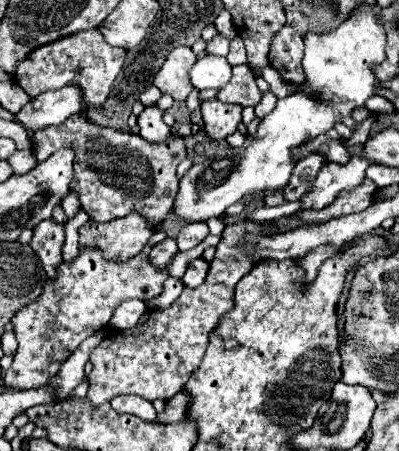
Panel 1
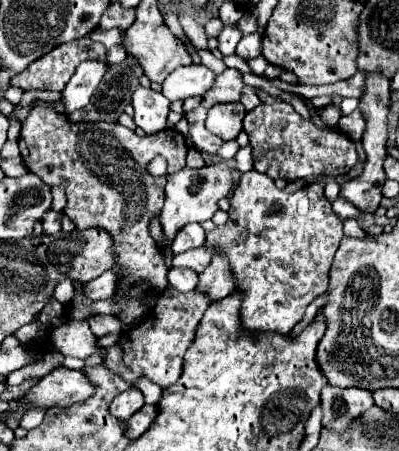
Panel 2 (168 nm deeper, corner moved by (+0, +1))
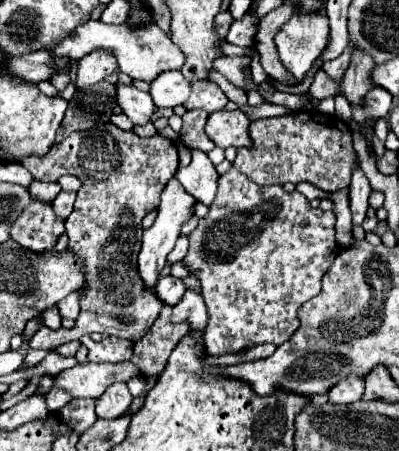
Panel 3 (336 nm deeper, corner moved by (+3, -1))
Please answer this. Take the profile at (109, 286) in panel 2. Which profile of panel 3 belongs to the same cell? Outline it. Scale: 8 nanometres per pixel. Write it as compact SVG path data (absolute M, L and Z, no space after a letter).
M82 290L80 292L72 292L68 298L60 300L56 306L62 314L62 318L72 318L76 320L78 314L80 314L80 298L82 298Z

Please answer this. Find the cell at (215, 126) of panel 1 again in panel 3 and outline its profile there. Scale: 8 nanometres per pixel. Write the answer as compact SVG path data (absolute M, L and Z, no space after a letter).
M218 110L208 116L206 134L220 148L228 148L228 146L242 148L242 146L250 146L252 142L248 134L248 126L250 120L240 110L232 110L232 112Z

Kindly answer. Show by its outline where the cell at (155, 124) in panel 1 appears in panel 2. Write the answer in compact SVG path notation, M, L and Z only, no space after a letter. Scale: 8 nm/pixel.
M137 86L131 94L131 104L135 108L135 124L145 134L155 134L165 130L167 114L169 114L169 100L151 88Z

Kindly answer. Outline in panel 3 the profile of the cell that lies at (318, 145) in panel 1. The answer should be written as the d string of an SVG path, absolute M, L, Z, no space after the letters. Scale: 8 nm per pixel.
M290 112L286 116L260 118L250 124L252 146L240 148L234 160L234 168L246 174L252 182L286 184L286 182L310 182L324 192L338 192L348 188L354 148L352 132L338 116L326 116L322 112Z

